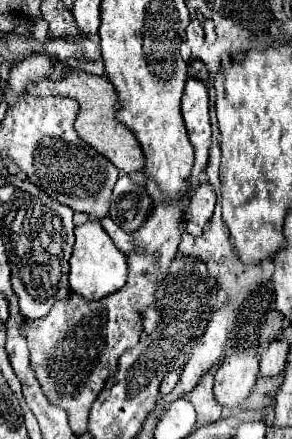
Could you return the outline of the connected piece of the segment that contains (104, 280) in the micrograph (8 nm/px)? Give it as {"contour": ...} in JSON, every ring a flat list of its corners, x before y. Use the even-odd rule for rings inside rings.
{"contour":[[88,221,84,225,78,225,74,233,76,233,76,243,74,243,74,251,70,257,70,275,68,275,70,289,88,301,102,299,122,289,126,283,126,275,128,275,126,257,120,249,116,249,114,241,102,229,100,221]]}

